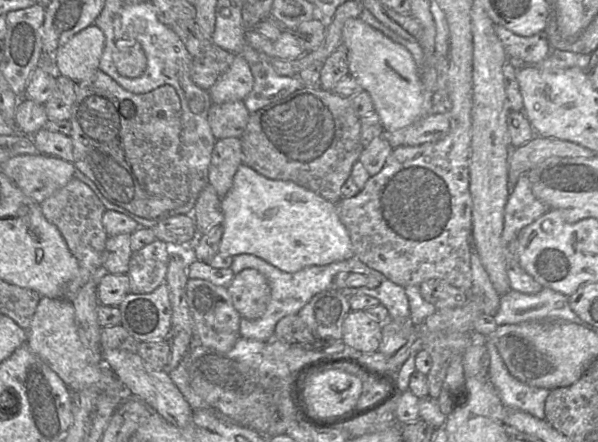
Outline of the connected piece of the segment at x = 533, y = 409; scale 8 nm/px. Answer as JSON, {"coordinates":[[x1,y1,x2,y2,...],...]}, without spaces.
{"coordinates":[[486,341,486,346,489,354,488,378,504,406,545,419,545,400,551,390,528,385,512,376,505,365,501,343]]}

